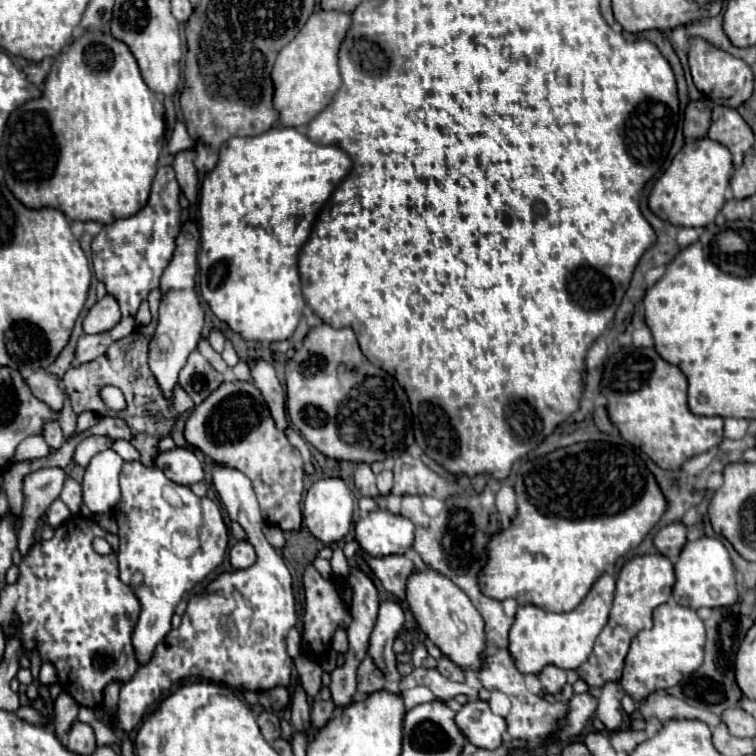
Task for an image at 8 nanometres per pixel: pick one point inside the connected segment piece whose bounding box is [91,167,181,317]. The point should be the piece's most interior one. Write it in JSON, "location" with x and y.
{"location":[129,255]}

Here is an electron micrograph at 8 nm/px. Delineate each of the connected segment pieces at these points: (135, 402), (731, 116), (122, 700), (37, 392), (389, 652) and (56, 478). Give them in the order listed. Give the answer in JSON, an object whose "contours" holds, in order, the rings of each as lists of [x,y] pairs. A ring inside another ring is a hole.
{"contours":[[[[139,331],[139,337],[129,335],[121,341],[115,341],[105,351],[105,355],[101,355],[97,361],[91,361],[89,365],[81,365],[77,369],[69,369],[63,377],[65,393],[67,393],[67,397],[71,401],[71,407],[77,415],[83,413],[83,411],[91,411],[99,417],[109,415],[109,417],[121,417],[123,421],[127,421],[127,425],[131,429],[131,435],[133,435],[131,445],[139,451],[139,455],[141,455],[139,461],[147,467],[155,467],[157,455],[161,453],[159,451],[159,441],[163,437],[169,437],[173,425],[177,423],[177,419],[185,411],[191,411],[195,407],[193,399],[185,393],[185,389],[181,385],[175,387],[175,397],[165,397],[163,391],[159,389],[157,379],[153,377],[153,373],[149,369],[149,363],[147,363],[151,337],[153,337],[153,333],[145,335],[145,333]],[[107,385],[119,387],[123,391],[125,401],[127,401],[127,407],[123,411],[109,409],[105,405],[105,401],[101,399],[101,389],[107,387]]],[[[715,105],[713,107],[713,121],[709,127],[709,139],[725,145],[733,155],[733,167],[739,169],[743,155],[753,145],[753,131],[741,119],[737,109]]],[[[213,465],[213,483],[229,519],[245,529],[247,541],[255,547],[257,561],[249,569],[222,573],[203,595],[189,599],[181,627],[173,629],[157,645],[151,661],[121,685],[117,709],[107,717],[107,723],[115,731],[129,733],[141,723],[143,713],[161,699],[163,691],[169,691],[175,683],[189,677],[217,681],[237,693],[241,689],[267,691],[277,685],[291,685],[291,657],[285,651],[287,631],[297,623],[291,573],[261,531],[263,519],[251,481],[241,471]]],[[[39,369],[39,371],[33,371],[25,381],[27,381],[27,387],[31,389],[31,393],[41,403],[45,403],[49,409],[59,411],[63,407],[65,393],[63,393],[63,387],[57,377],[43,373],[43,369]]],[[[381,601],[377,623],[369,639],[369,655],[377,667],[385,673],[387,681],[401,681],[397,671],[397,659],[393,653],[393,641],[405,623],[403,609],[397,601]]],[[[39,469],[23,479],[23,511],[19,527],[19,553],[25,557],[37,543],[37,527],[41,515],[59,497],[63,481],[67,479],[63,469]]]]}

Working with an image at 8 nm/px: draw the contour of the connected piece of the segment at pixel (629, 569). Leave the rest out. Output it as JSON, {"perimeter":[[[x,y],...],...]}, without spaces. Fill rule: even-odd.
{"perimeter":[[[659,553],[657,555],[637,555],[623,565],[623,569],[617,575],[615,599],[613,599],[613,609],[611,609],[609,621],[597,637],[591,657],[577,669],[579,677],[583,677],[591,689],[599,689],[609,681],[621,679],[623,661],[629,651],[631,639],[639,631],[651,627],[651,613],[661,603],[669,601],[673,581],[675,581],[673,565],[667,557],[663,557]]]}

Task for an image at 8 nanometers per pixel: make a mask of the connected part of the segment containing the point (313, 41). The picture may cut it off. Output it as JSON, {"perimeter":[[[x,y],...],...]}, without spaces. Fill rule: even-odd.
{"perimeter":[[[315,11],[297,37],[285,45],[273,65],[273,107],[279,113],[279,125],[283,127],[303,127],[321,109],[325,109],[341,85],[337,51],[351,25],[351,15],[341,11]]]}

